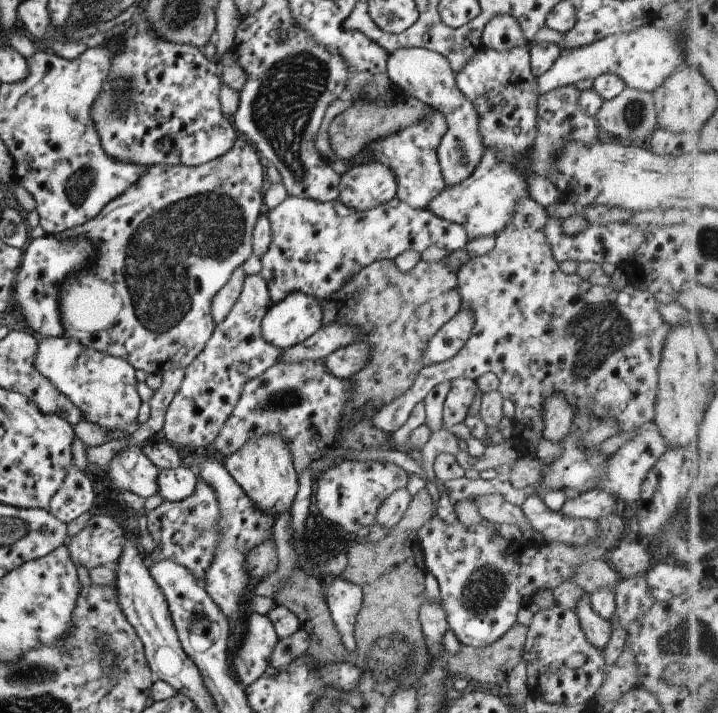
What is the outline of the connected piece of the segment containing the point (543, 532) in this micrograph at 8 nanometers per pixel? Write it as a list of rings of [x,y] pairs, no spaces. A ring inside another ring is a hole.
[[[529,495],[520,505],[531,528],[545,541],[561,541],[578,545],[597,534],[596,520],[570,519],[547,508],[539,495]]]

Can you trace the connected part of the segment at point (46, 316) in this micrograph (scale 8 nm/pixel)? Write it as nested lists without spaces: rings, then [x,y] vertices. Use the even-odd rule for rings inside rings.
[[[44,234],[38,239],[31,239],[26,245],[27,248],[23,250],[21,262],[16,270],[12,299],[23,322],[33,332],[38,332],[42,337],[61,336],[64,332],[58,318],[56,299],[60,284],[71,271],[91,267],[98,253],[89,241],[81,237],[59,241],[54,235]]]

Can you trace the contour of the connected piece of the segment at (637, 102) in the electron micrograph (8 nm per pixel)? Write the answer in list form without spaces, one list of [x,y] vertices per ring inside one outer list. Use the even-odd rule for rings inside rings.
[[[625,87],[617,96],[602,102],[595,121],[613,136],[629,140],[645,136],[647,140],[657,128],[652,92]]]

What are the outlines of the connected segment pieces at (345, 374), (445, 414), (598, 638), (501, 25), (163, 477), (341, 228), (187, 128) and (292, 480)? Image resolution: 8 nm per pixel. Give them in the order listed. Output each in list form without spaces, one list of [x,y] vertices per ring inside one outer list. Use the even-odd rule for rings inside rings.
[[[365,342],[351,343],[328,354],[324,367],[335,378],[347,379],[357,372],[370,358],[370,344]]]
[[[470,378],[453,379],[442,405],[442,426],[451,428],[463,422],[468,413],[474,394],[479,392],[478,381]]]
[[[588,596],[580,597],[577,606],[574,608],[581,630],[589,644],[592,644],[598,651],[603,651],[609,642],[611,632],[610,621],[602,619],[591,608]]]
[[[508,14],[495,15],[489,19],[483,27],[480,41],[483,48],[496,51],[529,46],[518,20]]]
[[[183,466],[167,470],[158,469],[156,493],[163,501],[180,501],[193,492],[197,481],[197,472],[194,469]]]
[[[287,196],[280,205],[266,213],[270,224],[270,243],[260,256],[261,278],[268,286],[269,300],[272,303],[283,300],[292,292],[302,292],[314,299],[322,299],[333,294],[344,282],[360,268],[369,263],[391,259],[405,250],[423,252],[429,245],[445,248],[452,253],[463,249],[468,241],[466,230],[457,223],[446,221],[431,211],[411,208],[406,202],[393,197],[384,205],[366,211],[354,211],[339,201],[320,203],[309,199]]]
[[[141,20],[138,24],[131,24],[127,30],[116,35],[115,50],[112,56],[112,61],[108,73],[102,78],[102,83],[97,94],[93,97],[89,109],[89,116],[93,121],[98,141],[104,150],[104,154],[113,157],[117,161],[136,163],[137,165],[173,166],[187,165],[196,167],[197,165],[205,164],[218,156],[221,156],[226,150],[231,148],[232,142],[236,139],[235,129],[229,118],[227,118],[220,109],[218,101],[218,92],[220,89],[220,66],[210,61],[202,53],[202,49],[190,44],[175,44],[159,38],[151,29],[148,29],[148,24]]]
[[[270,435],[249,438],[241,448],[226,457],[223,465],[257,510],[268,512],[276,519],[291,506],[298,478],[287,444],[282,439]]]

